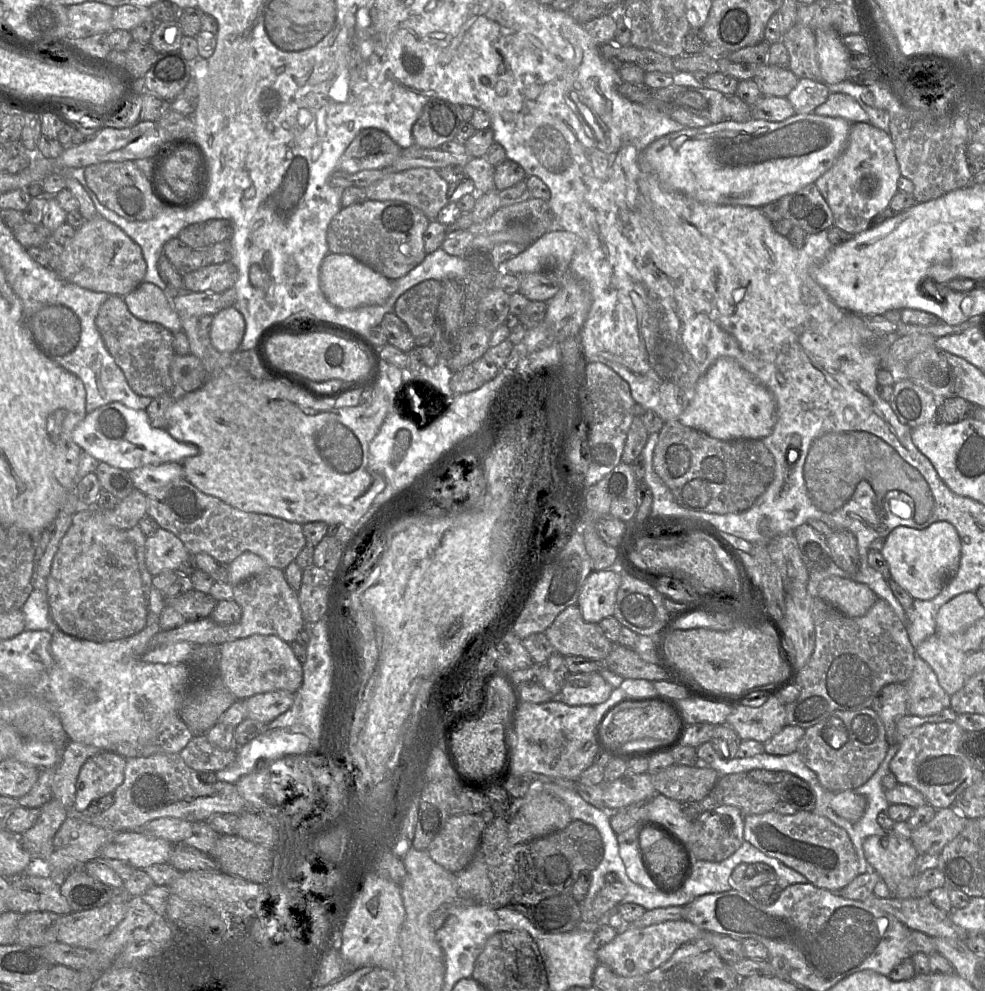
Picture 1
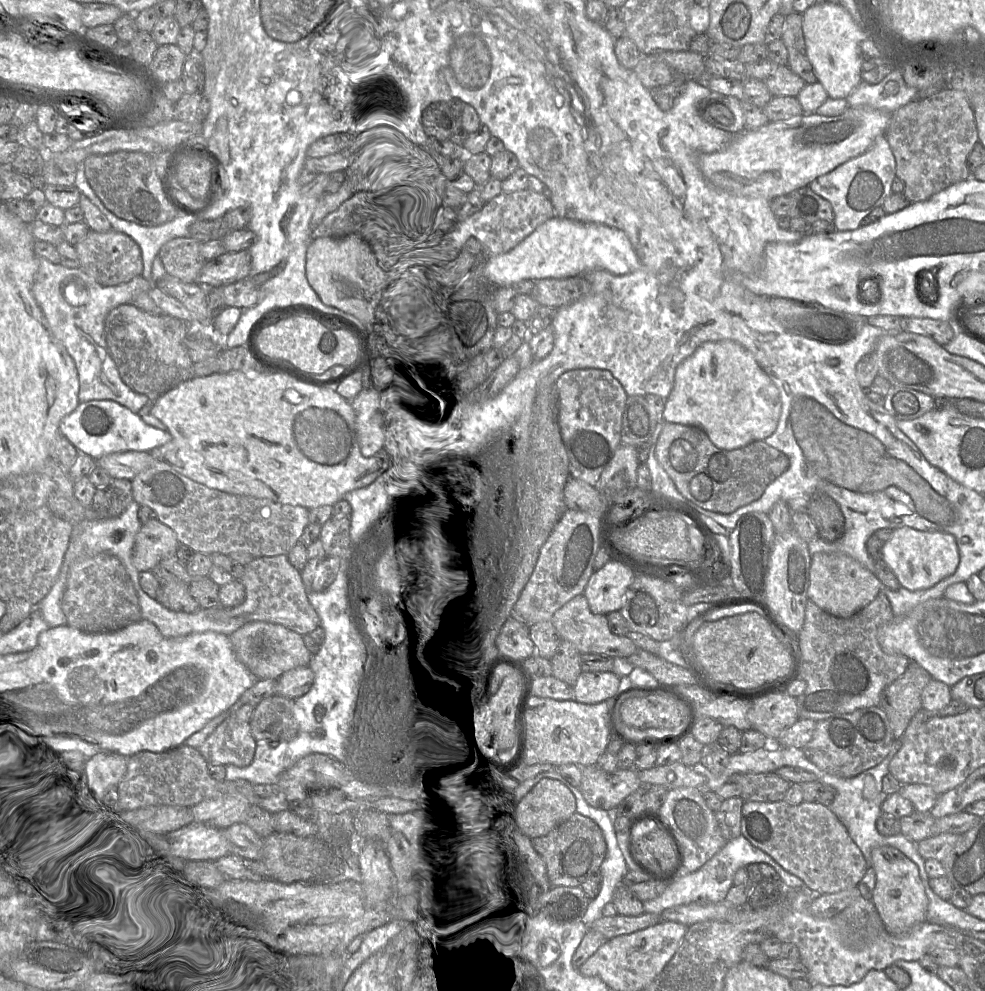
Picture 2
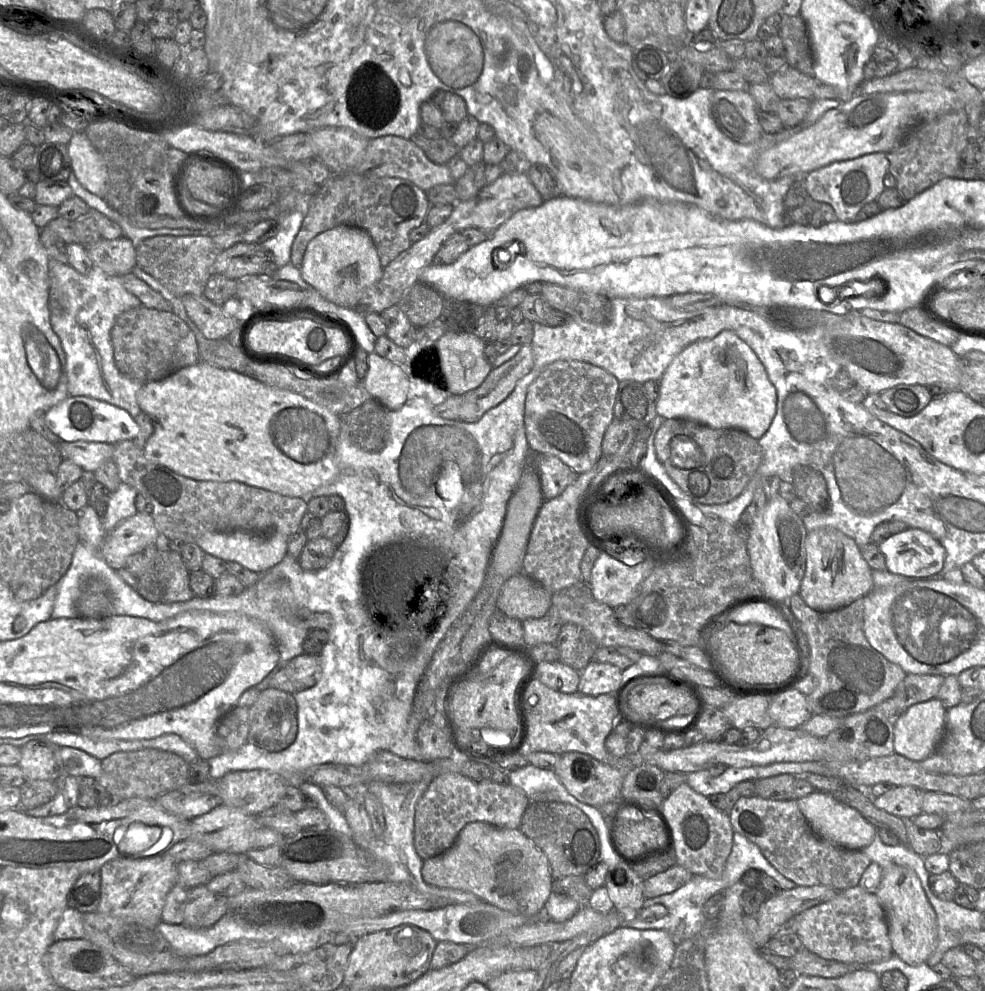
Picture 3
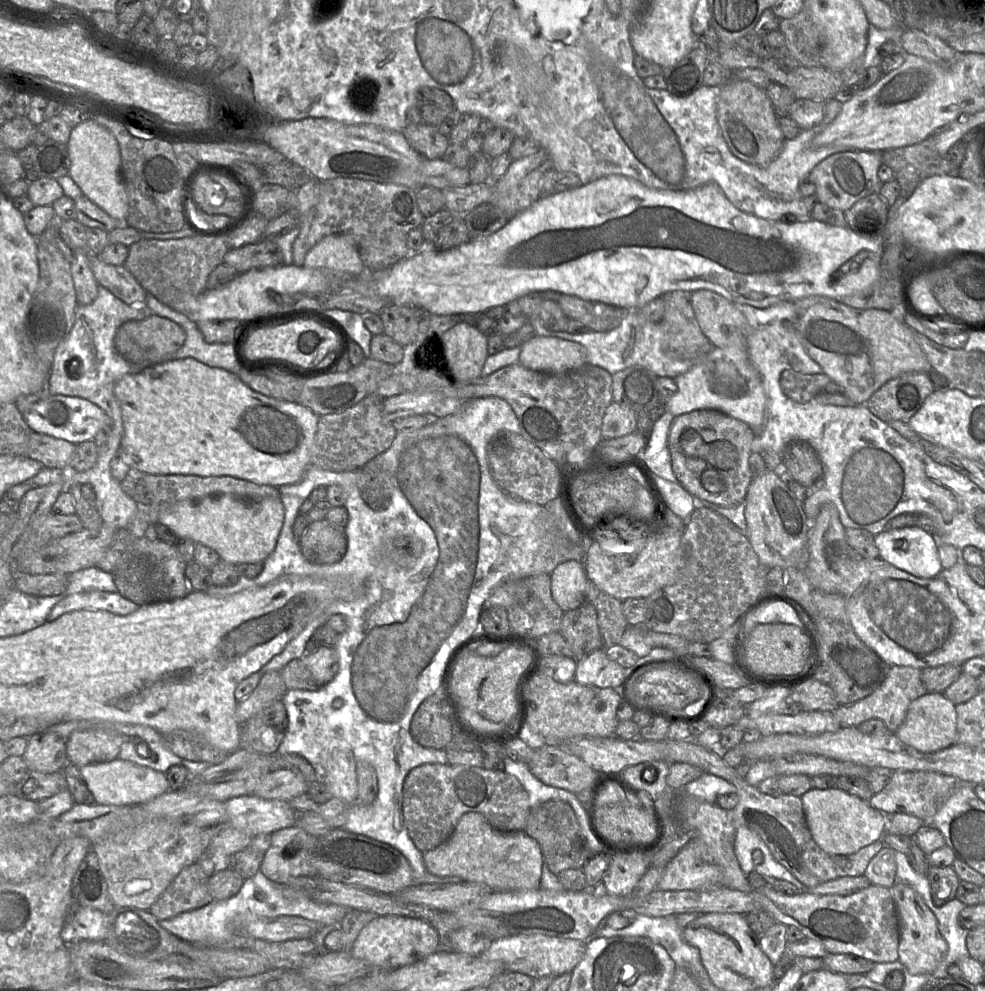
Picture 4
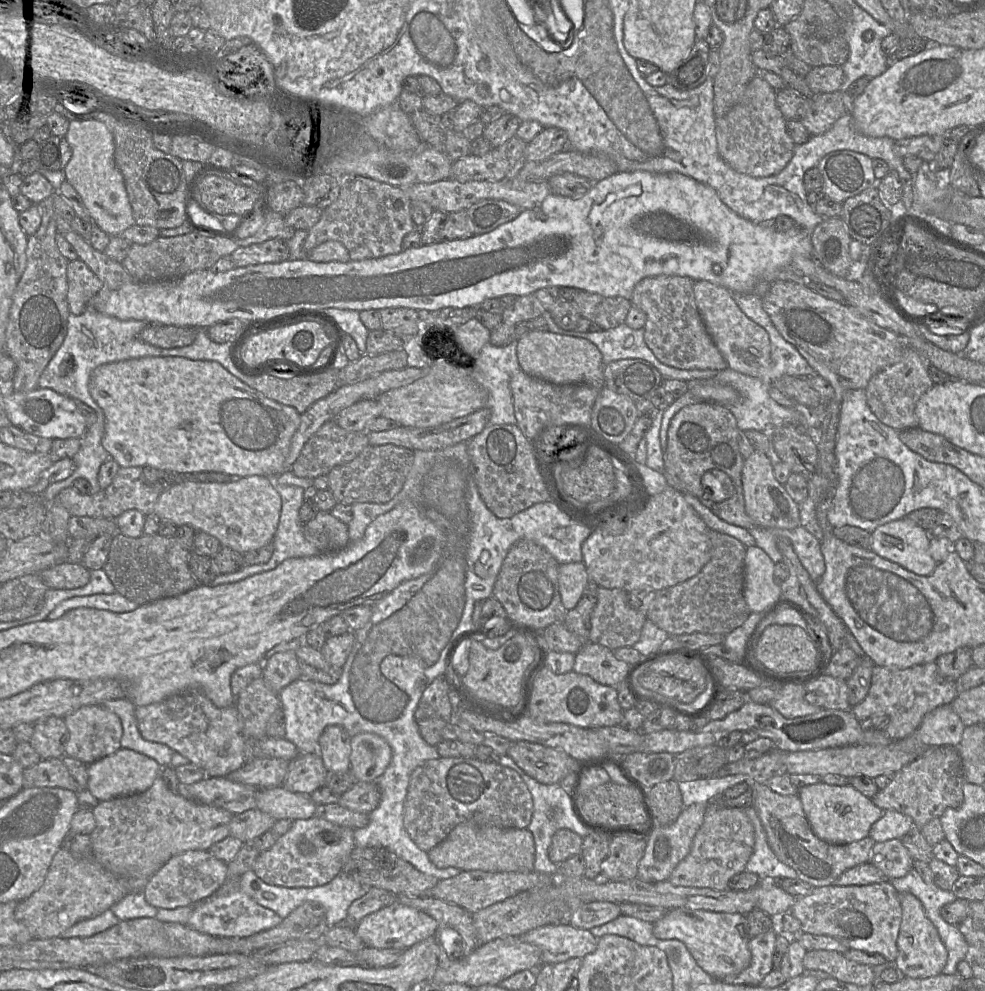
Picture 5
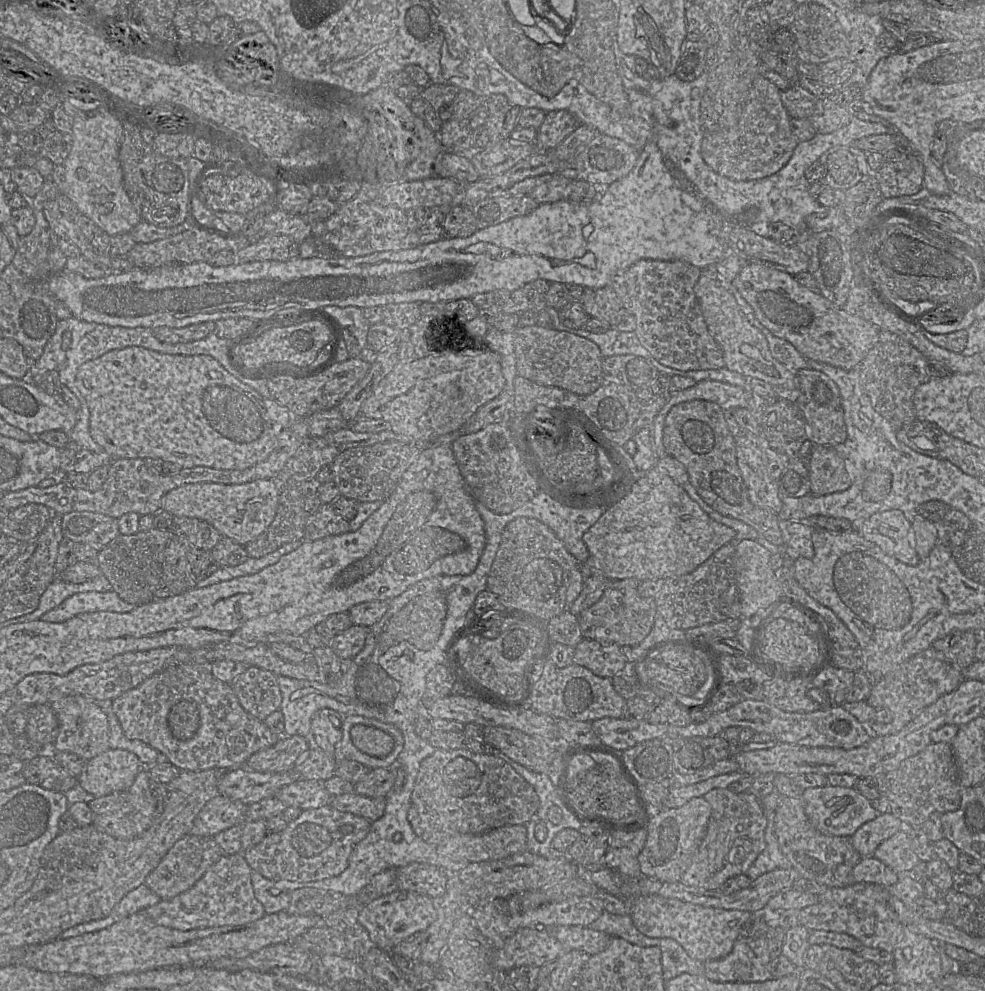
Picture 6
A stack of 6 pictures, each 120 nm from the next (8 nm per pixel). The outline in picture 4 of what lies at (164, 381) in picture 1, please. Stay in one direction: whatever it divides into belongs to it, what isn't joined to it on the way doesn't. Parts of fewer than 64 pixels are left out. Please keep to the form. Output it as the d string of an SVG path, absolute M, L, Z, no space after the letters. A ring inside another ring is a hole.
M151 314L143 320L124 323L115 336L115 349L121 357L139 368L131 370L139 373L155 364L175 359L176 352L186 341L185 330L177 323L162 316Z

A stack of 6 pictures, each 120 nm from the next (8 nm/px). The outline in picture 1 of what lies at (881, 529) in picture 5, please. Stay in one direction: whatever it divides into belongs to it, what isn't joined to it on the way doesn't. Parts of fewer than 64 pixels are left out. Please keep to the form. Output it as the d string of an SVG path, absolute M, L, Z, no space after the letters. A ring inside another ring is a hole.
M945 521L935 522L925 529L899 526L888 535L881 553L889 565L891 577L914 599L926 600L937 596L955 576L961 558L961 540L956 528Z

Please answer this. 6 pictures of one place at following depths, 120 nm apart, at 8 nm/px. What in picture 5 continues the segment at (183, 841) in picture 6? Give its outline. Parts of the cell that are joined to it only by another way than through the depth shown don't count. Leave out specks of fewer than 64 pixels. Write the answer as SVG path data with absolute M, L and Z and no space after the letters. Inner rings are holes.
M189 850L171 857L142 889L146 901L156 908L175 909L196 905L213 895L227 879L227 863L214 857L208 850Z

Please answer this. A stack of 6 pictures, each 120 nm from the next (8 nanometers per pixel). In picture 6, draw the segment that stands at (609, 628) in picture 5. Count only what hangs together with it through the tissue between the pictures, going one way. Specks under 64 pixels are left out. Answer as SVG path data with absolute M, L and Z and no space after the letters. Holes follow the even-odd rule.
M634 578L609 581L601 598L578 615L582 637L593 639L600 643L614 643L621 647L638 645L650 633L656 615L656 603L654 597L641 597L637 592L638 582L639 581Z

